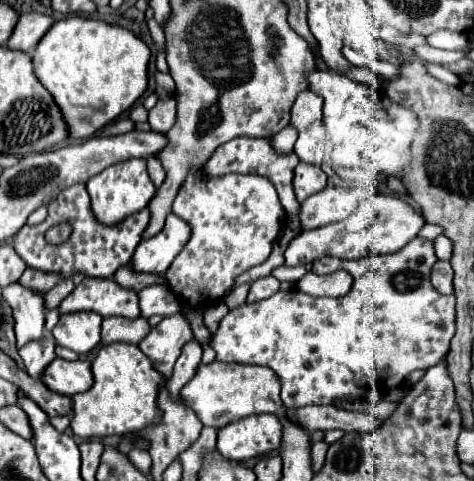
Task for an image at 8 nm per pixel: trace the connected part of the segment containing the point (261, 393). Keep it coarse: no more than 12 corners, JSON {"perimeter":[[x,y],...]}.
{"perimeter":[[218,360],[180,400],[204,426],[284,410],[274,370]]}

